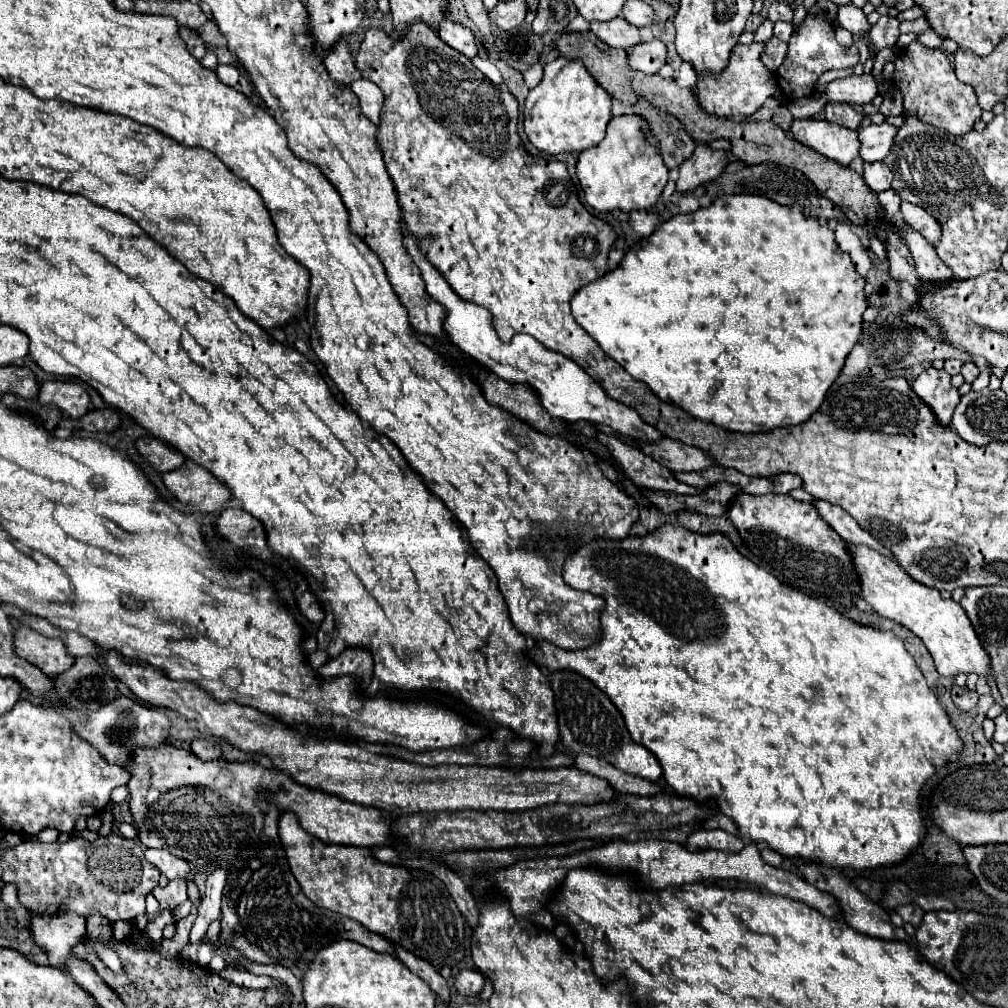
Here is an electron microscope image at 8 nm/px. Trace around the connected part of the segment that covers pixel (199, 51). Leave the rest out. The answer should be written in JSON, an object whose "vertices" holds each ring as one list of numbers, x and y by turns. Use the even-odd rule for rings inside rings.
{"vertices":[[179,27,179,37,183,39,183,43,187,45,189,53,191,53,195,59,203,59,207,47,205,47,203,39,201,39,195,31,191,31,191,29,187,29,187,27]]}

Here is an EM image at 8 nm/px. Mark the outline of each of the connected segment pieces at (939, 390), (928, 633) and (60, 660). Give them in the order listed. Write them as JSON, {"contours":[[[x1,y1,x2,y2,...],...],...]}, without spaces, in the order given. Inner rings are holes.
{"contours":[[[927,369,923,371,915,383,913,383,913,391,927,401,927,405,933,409,939,425,951,425,951,415,953,409,957,407,961,395,959,391,951,385,951,377,945,371,937,371,937,369]],[[849,545,851,557,855,561,863,599,877,611,877,615,891,619,895,623,901,623,909,631,913,631,931,653,937,671,943,677,955,677,959,673,975,673,981,677,991,677,991,657,983,649,965,609,951,601,941,599,937,589,931,589,915,579,903,569,899,569,899,563,875,553,873,549,865,545]],[[19,627,13,635,15,653,39,667,47,677,55,677,73,665,73,655,59,639,47,639,29,627]]]}

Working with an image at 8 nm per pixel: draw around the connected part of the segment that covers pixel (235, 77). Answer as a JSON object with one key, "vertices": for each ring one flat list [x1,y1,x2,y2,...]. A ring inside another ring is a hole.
{"vertices":[[219,65,215,73,217,73,217,77,219,77,225,85,235,87,237,81,239,81,239,71,237,71,233,65]]}

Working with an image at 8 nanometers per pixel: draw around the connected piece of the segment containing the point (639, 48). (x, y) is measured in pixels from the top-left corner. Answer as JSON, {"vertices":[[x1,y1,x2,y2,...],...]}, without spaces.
{"vertices":[[653,39,649,43,639,43,629,51,629,65,635,71,653,75,663,67,665,53,667,49,659,39]]}

